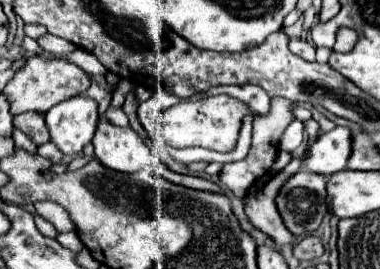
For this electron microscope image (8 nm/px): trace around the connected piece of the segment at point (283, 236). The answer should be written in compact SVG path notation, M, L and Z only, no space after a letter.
M293 157L291 163L285 169L281 169L271 181L267 181L257 195L249 197L249 203L245 207L247 217L251 219L251 223L255 227L259 227L263 233L267 233L269 237L273 237L281 245L293 243L295 237L285 227L285 223L283 223L283 219L281 219L279 211L277 211L275 197L277 197L277 193L279 193L279 189L283 185L283 181L287 181L299 169L301 169L301 157Z

